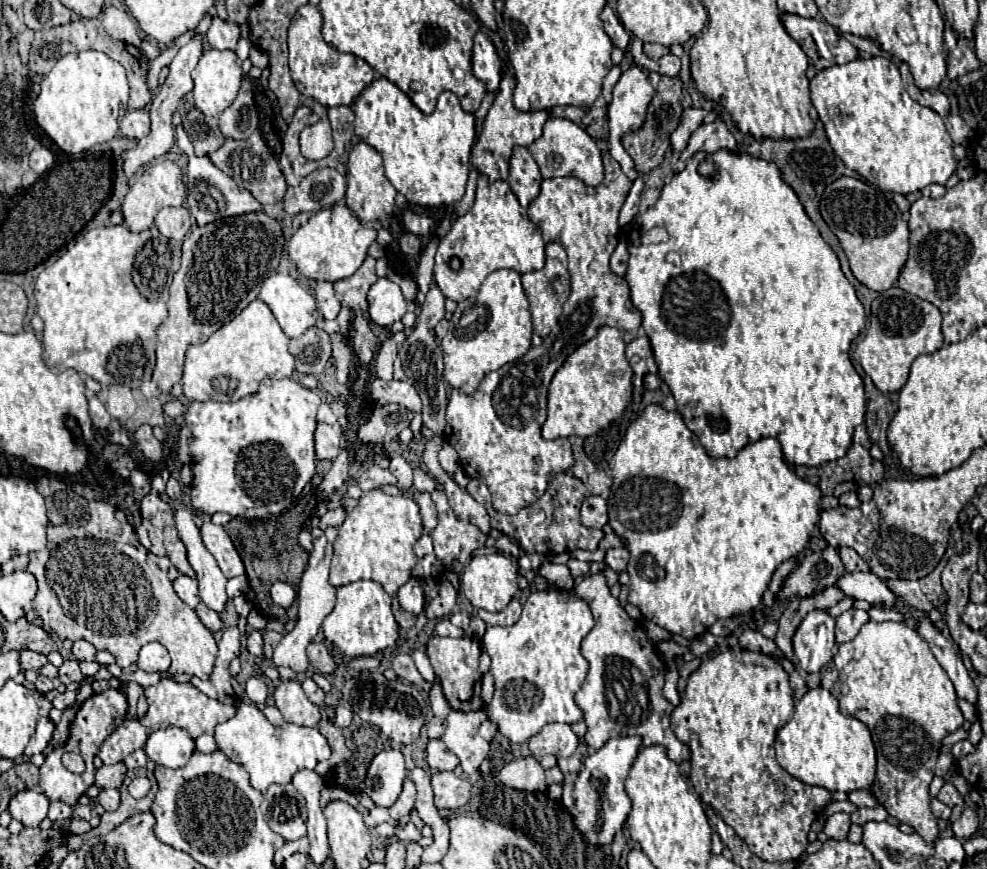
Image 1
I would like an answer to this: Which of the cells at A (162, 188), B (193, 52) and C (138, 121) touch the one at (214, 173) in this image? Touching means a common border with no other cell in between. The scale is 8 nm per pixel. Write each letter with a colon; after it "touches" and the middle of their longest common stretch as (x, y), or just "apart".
A: touches (185, 185)
B: touches (175, 137)
C: apart

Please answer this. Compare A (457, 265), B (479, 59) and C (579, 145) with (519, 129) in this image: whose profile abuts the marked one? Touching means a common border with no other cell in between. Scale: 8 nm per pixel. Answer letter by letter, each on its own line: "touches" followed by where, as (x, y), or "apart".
A: touches (492, 180)
B: touches (500, 81)
C: touches (541, 132)

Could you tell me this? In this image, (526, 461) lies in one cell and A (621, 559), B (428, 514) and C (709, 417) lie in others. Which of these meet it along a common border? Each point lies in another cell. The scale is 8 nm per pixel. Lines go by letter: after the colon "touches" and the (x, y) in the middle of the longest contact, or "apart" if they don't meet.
A: apart
B: apart
C: touches (633, 303)

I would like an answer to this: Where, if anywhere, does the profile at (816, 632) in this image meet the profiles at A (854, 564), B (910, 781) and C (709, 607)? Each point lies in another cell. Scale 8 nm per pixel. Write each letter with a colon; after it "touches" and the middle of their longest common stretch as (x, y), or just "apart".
A: apart
B: touches (830, 660)
C: apart

